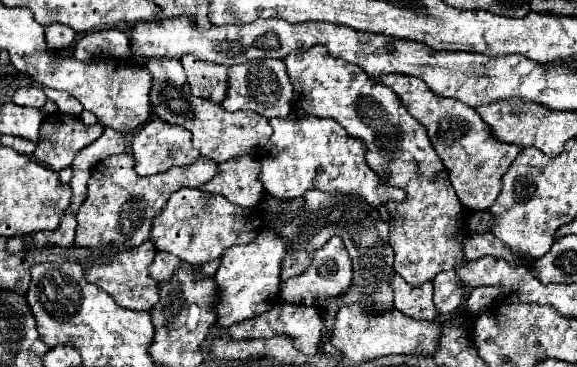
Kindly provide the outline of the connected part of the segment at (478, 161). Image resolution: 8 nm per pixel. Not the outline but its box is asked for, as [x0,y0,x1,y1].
[373,74,523,210]

